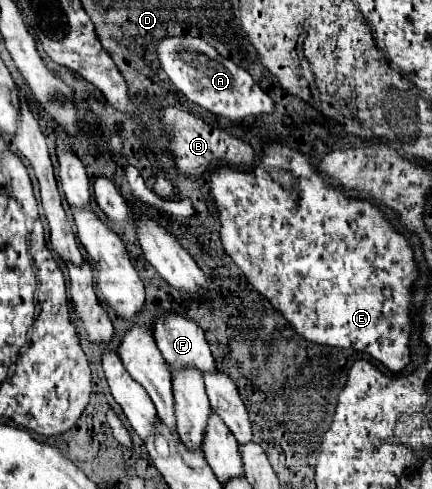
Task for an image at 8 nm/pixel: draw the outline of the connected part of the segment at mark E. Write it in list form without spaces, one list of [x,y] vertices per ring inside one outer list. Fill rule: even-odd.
[[[272,145],[252,171],[218,169],[212,173],[210,191],[220,213],[220,239],[226,253],[242,269],[252,287],[286,315],[292,329],[308,341],[354,347],[378,359],[392,373],[410,363],[410,287],[416,265],[410,243],[368,201],[358,201],[334,191],[302,153]]]

